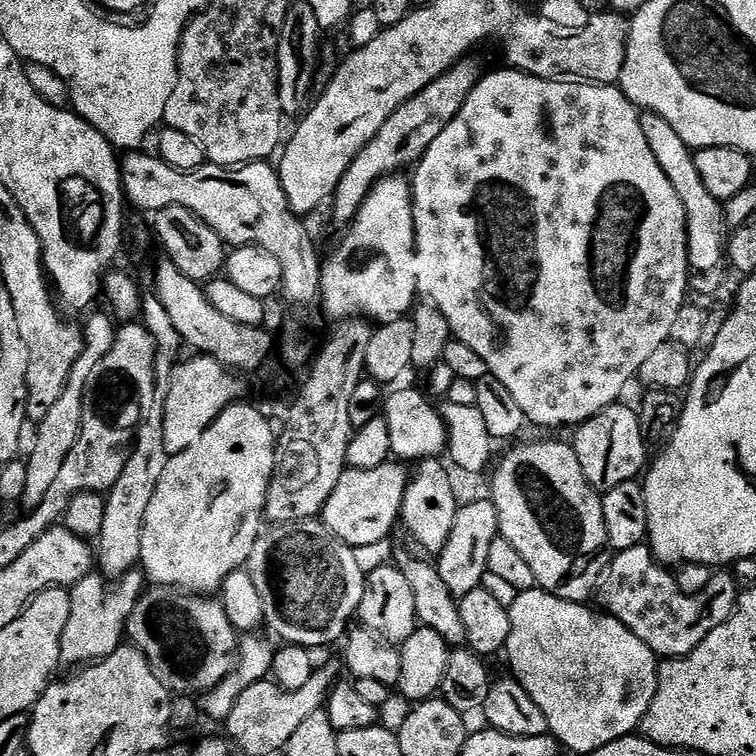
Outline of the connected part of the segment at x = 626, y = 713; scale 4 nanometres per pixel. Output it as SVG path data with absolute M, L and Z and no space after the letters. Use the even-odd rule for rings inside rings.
M539 586L519 593L508 608L510 638L506 657L516 671L515 679L544 715L548 732L561 749L594 754L610 742L633 735L643 725L650 702L654 702L658 658L613 616L600 610L591 612L588 607L587 603L559 600Z

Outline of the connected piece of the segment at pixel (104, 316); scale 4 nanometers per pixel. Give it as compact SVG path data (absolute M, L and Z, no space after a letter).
M93 311L88 321L83 321L82 331L84 334L84 345L82 354L78 354L78 362L74 362L74 370L70 370L70 378L58 397L58 402L54 402L50 414L42 418L36 425L36 441L32 444L32 453L26 456L26 494L22 504L25 509L31 510L42 502L53 485L54 478L61 471L62 464L66 461L66 456L78 442L79 430L83 420L83 400L89 391L88 383L96 376L96 367L106 354L110 354L110 346L114 346L117 325L113 317L107 311Z

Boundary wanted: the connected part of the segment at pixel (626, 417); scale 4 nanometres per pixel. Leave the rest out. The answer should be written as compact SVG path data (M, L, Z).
M617 402L575 429L574 451L584 479L597 490L609 490L623 483L635 481L645 471L646 445L640 429L640 418L635 411Z

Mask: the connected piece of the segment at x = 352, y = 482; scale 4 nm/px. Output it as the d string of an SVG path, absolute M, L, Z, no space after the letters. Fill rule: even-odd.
M389 462L378 466L374 470L346 470L342 474L342 478L338 482L338 486L334 486L334 494L330 494L330 498L326 502L322 513L322 521L341 540L344 544L349 544L352 548L368 548L371 544L380 544L392 532L392 527L397 527L400 519L400 511L402 510L402 502L404 495L408 489L408 481L410 472L403 463Z

